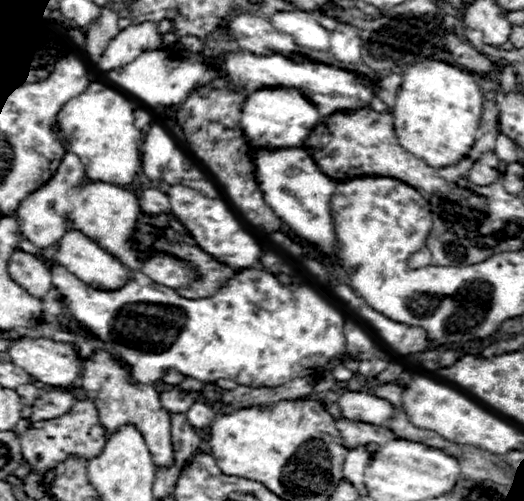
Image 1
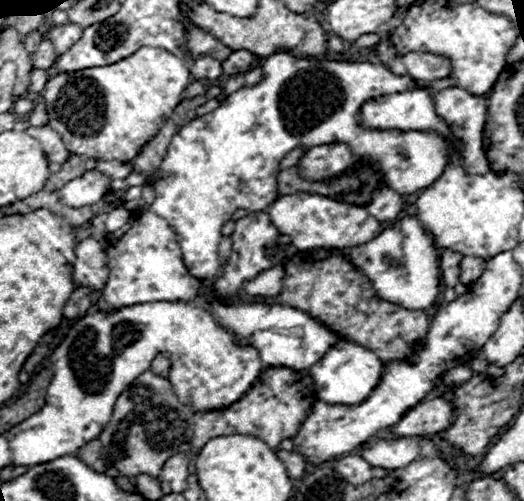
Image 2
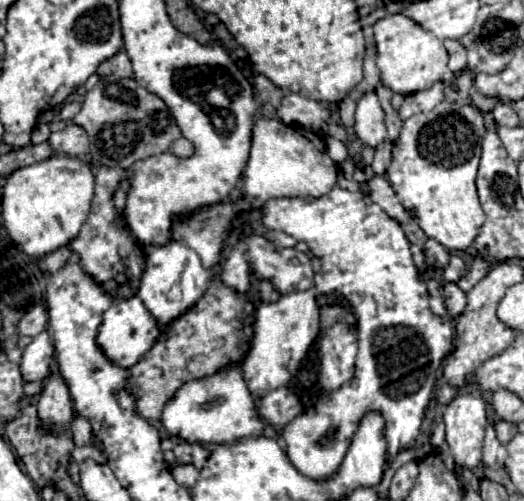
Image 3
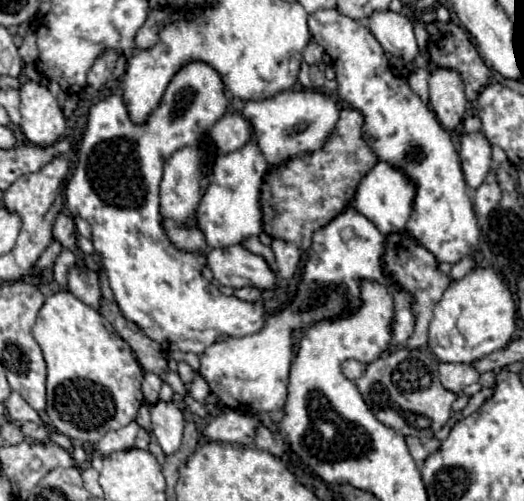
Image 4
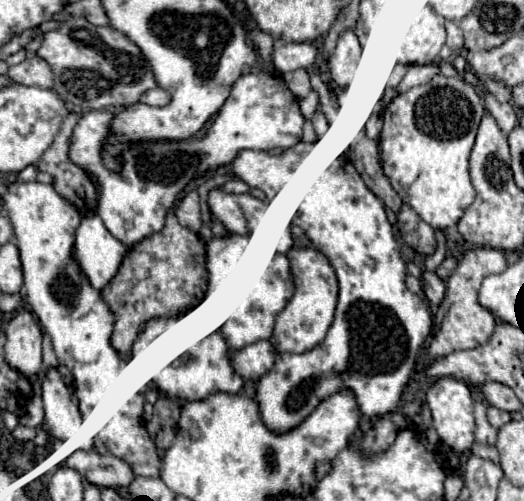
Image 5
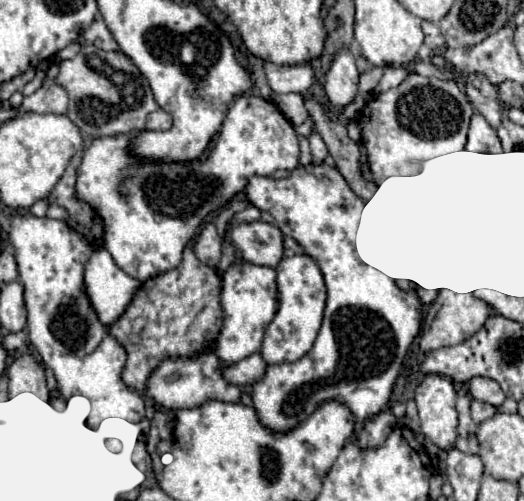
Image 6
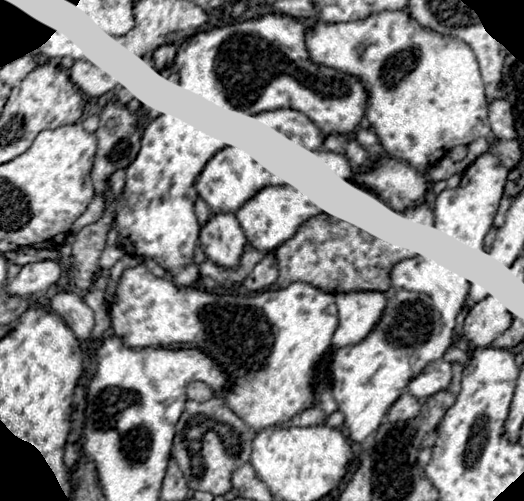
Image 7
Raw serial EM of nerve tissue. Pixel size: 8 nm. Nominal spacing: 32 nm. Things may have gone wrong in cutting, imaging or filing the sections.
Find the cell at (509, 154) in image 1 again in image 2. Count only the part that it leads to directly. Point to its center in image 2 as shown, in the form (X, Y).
(174, 500)

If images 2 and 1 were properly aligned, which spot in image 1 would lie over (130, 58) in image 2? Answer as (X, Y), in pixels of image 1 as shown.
(242, 475)

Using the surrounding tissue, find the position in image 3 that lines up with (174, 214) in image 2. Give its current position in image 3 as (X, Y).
(329, 201)

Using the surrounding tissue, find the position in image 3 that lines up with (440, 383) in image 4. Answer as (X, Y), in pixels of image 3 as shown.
(88, 133)

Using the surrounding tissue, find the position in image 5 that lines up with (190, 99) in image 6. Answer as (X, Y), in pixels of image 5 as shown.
(196, 80)

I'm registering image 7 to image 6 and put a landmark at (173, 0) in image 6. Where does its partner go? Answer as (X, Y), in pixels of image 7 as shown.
(96, 465)

